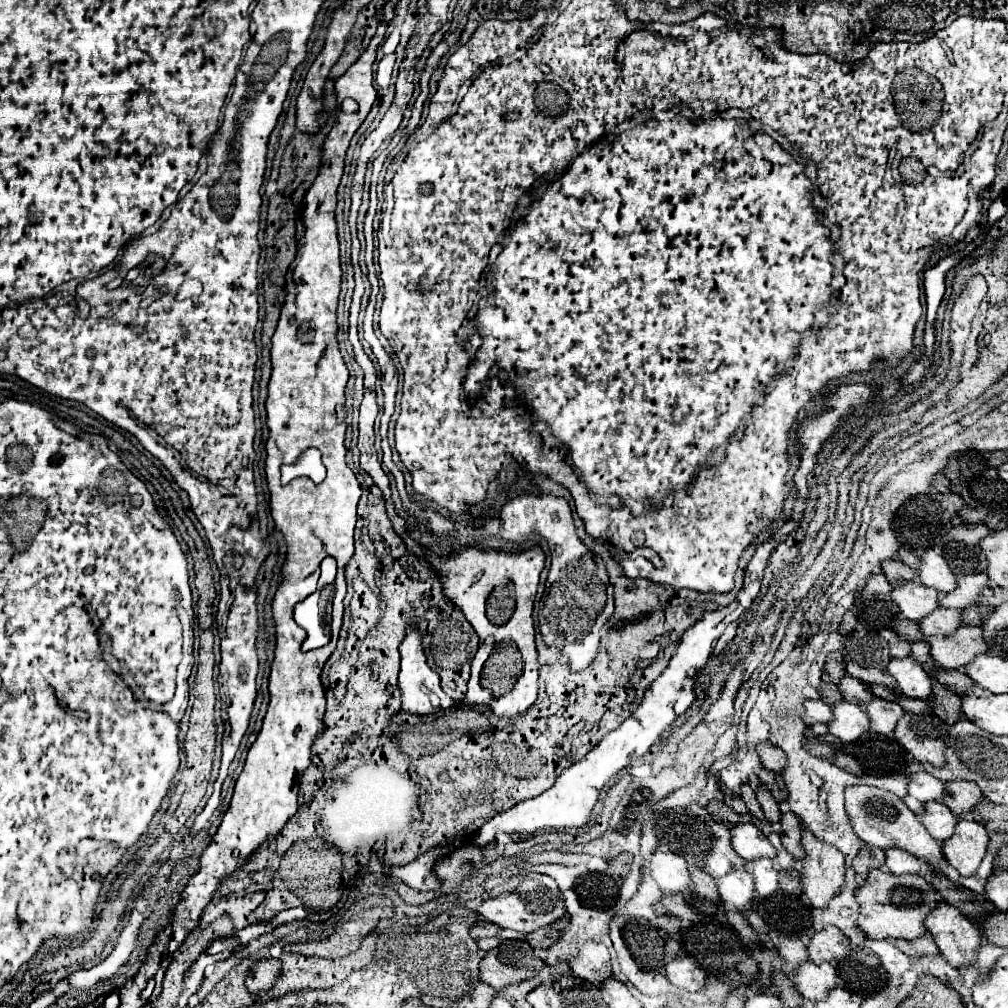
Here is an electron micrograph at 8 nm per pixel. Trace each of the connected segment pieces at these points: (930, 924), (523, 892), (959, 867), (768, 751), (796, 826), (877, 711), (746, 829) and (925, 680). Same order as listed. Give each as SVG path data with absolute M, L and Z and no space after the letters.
M946 903L936 907L926 917L926 927L952 967L962 969L974 963L982 937L978 927L956 907Z
M530 873L530 875L526 875L526 879L522 881L522 885L516 891L506 893L498 899L484 901L478 907L478 913L482 917L486 917L486 921L492 921L504 929L516 929L520 933L532 933L532 931L546 927L546 925L552 925L560 917L564 917L566 907L564 907L562 891L556 887L556 881L552 877Z
M958 819L954 835L942 843L942 853L960 875L972 877L986 855L988 841L990 837L982 823Z
M758 743L756 751L758 751L758 757L760 757L760 761L762 761L762 765L766 769L782 773L782 769L786 765L786 755L776 745L772 745L772 743Z
M786 811L780 825L780 837L784 847L794 855L796 861L802 859L802 855L806 855L806 851L802 851L802 821L792 811Z
M874 697L866 705L866 713L872 721L872 731L876 731L880 735L892 735L898 719L904 715L904 709L898 703Z
M742 823L732 829L732 847L746 861L758 857L768 857L768 859L776 857L776 849L768 841L768 837L752 823Z
M912 657L892 659L888 665L888 671L890 671L890 675L894 675L894 679L898 681L898 685L906 697L916 697L916 699L930 697L932 677Z

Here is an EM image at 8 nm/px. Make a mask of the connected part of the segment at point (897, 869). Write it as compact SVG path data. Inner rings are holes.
M886 849L886 867L894 875L910 875L910 873L920 871L920 861L914 855L910 855L908 851Z

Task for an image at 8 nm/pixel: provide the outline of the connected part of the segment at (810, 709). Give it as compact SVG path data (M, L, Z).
M808 699L806 703L804 703L804 707L806 707L806 713L804 713L804 723L806 725L816 725L816 723L822 723L822 725L826 725L826 723L830 723L830 719L834 719L834 713L832 713L832 707L830 705L826 705L824 701L812 701L812 699Z

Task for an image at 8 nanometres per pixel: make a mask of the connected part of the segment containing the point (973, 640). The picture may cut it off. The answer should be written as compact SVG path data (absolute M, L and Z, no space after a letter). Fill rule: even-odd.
M960 627L954 637L930 637L930 655L944 669L958 669L972 663L978 655L986 653L986 639L980 627Z

